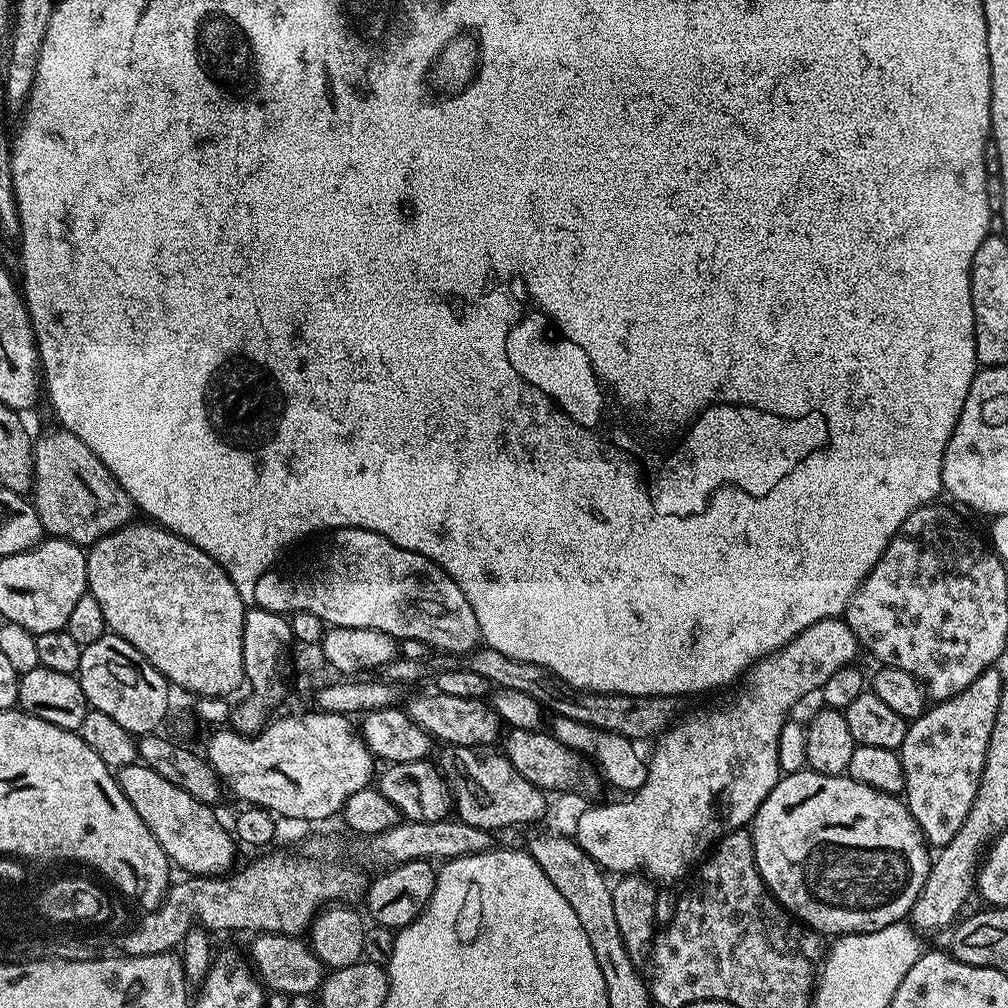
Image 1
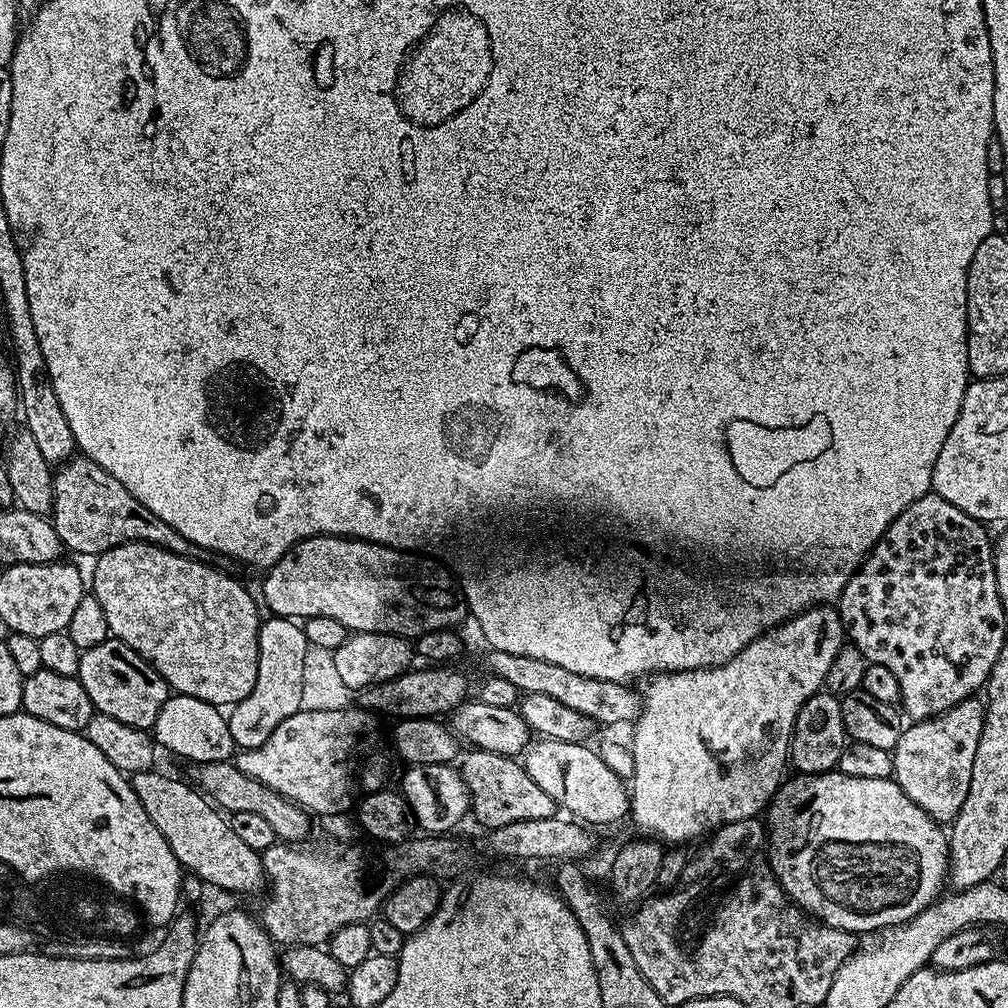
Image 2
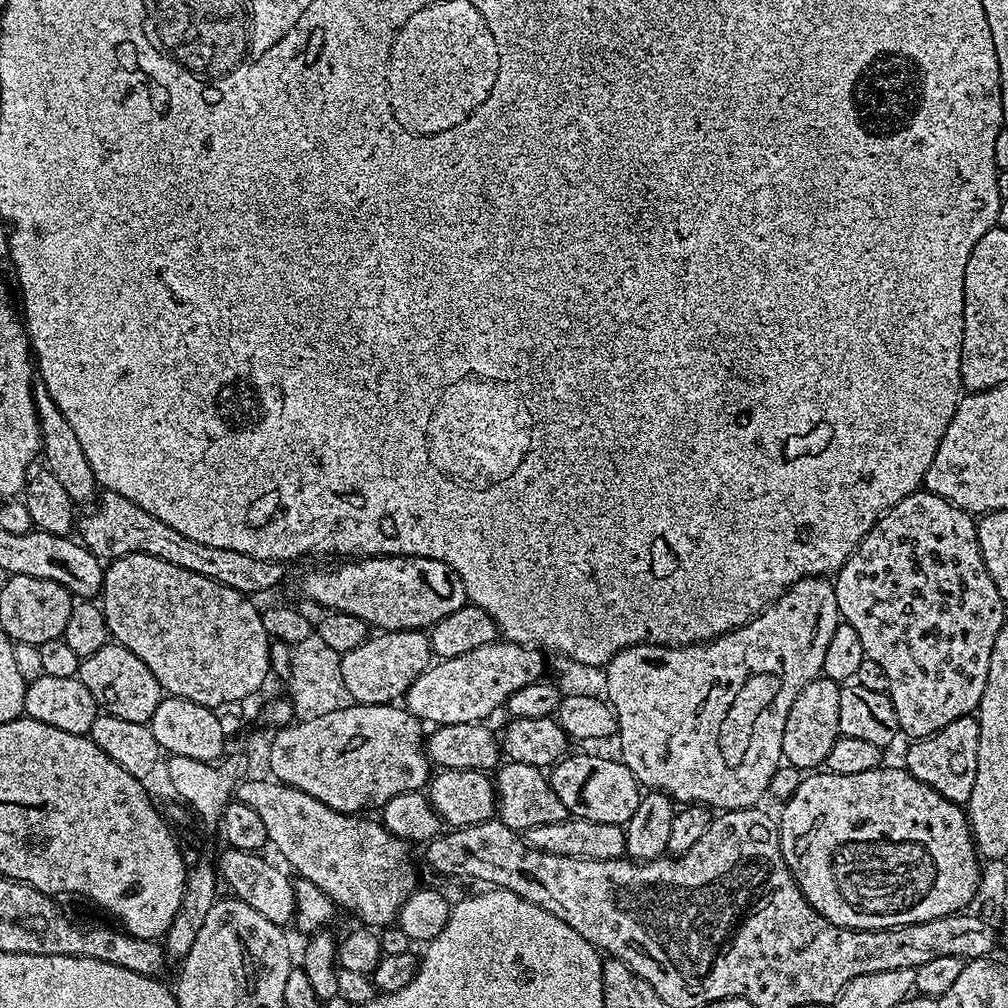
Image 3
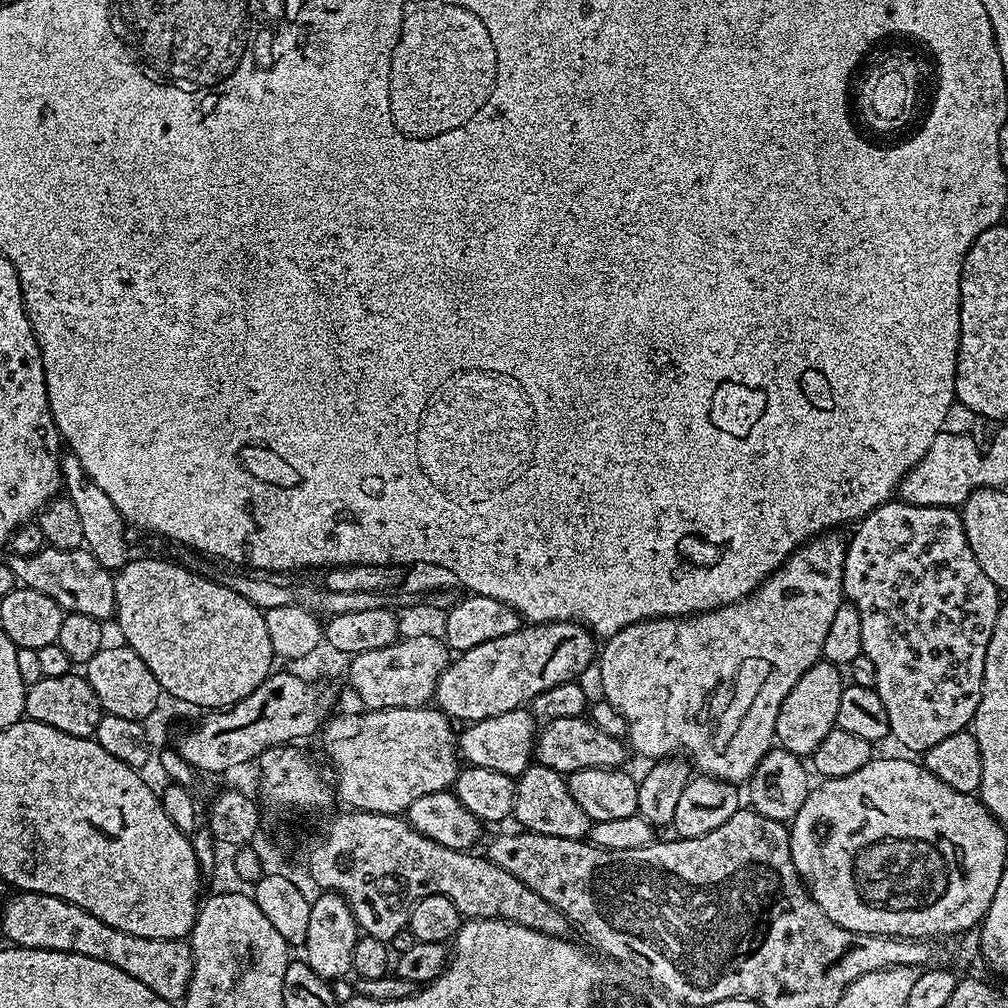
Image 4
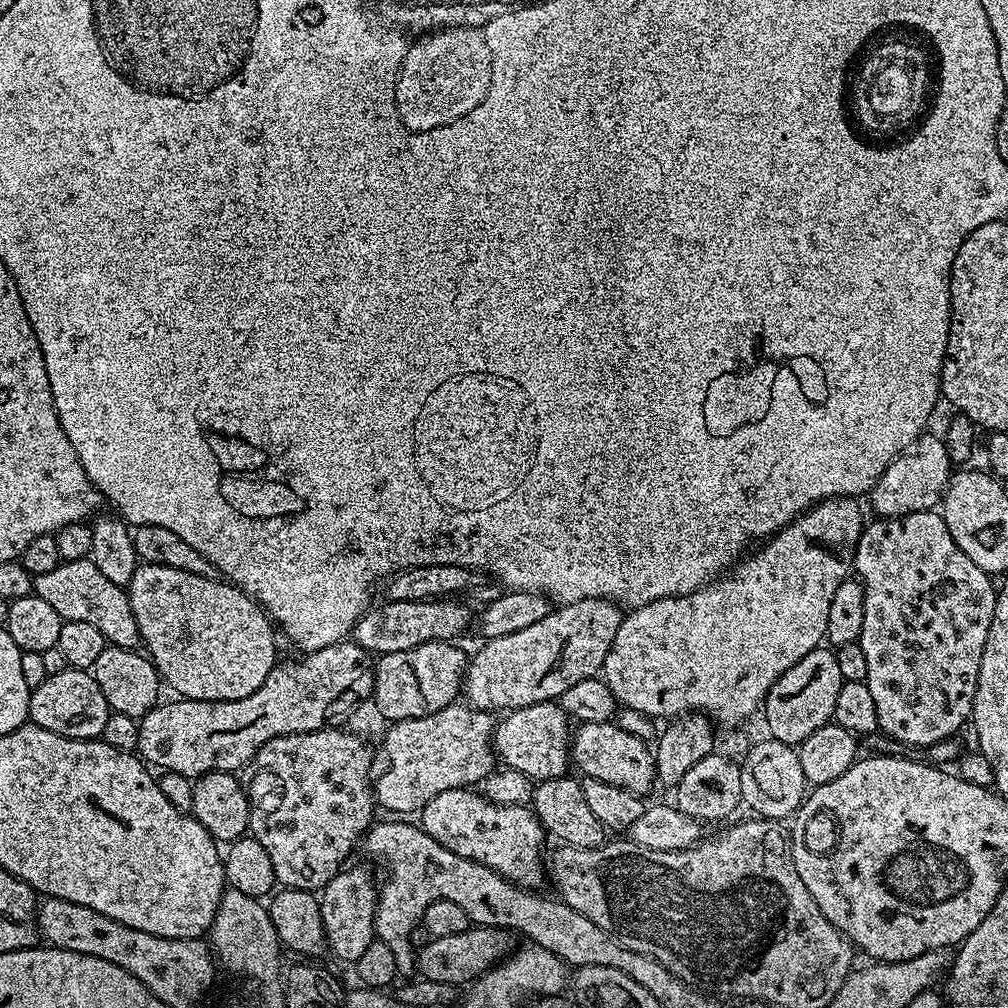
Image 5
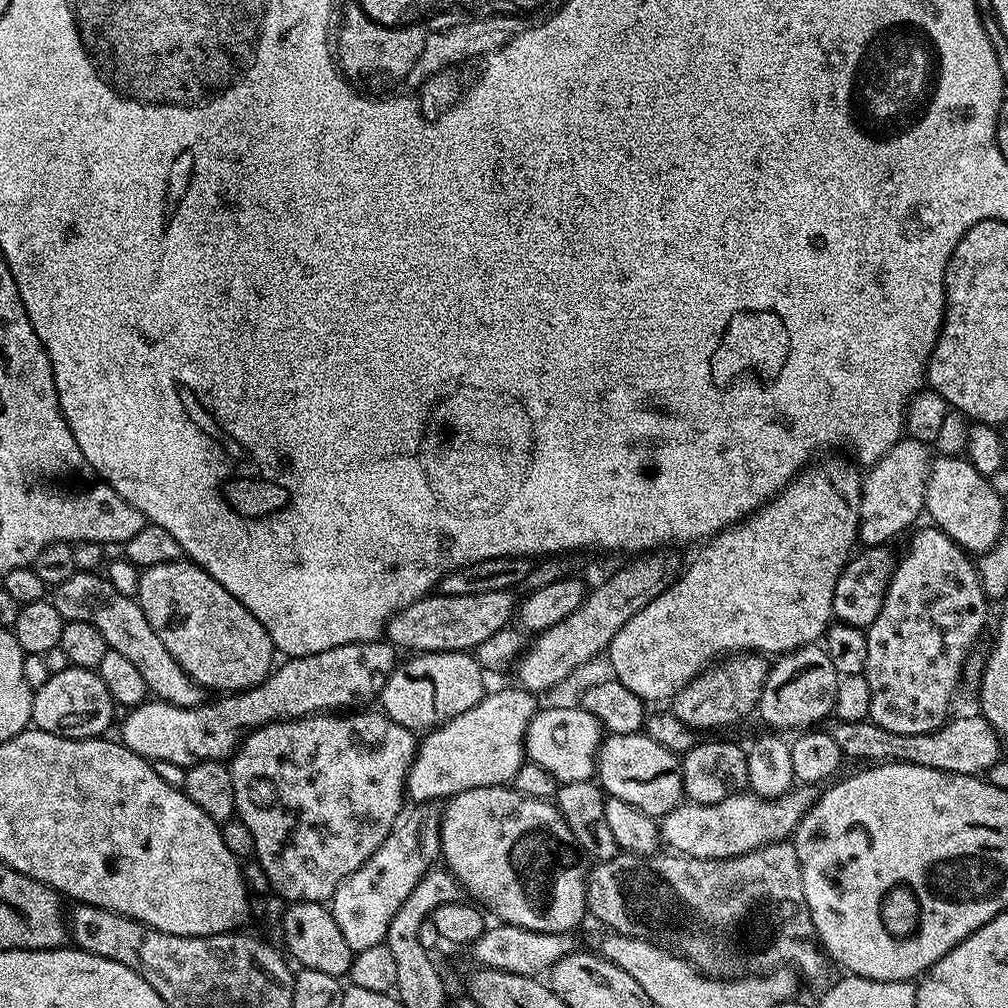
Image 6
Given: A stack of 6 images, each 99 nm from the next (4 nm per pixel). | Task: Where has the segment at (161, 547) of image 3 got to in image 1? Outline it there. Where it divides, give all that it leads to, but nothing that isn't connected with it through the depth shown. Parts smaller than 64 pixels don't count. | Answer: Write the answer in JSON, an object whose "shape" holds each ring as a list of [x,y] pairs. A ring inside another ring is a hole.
{"shape":[[[55,430],[34,444],[34,507],[40,527],[49,537],[91,546],[103,536],[133,523],[138,509],[114,474],[96,457],[94,450],[73,432]]]}

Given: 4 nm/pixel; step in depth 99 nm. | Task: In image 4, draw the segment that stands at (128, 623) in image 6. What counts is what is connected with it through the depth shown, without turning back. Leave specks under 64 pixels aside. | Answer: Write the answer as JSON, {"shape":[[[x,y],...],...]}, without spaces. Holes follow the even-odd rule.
{"shape":[[[43,547],[33,556],[12,554],[7,557],[10,570],[14,570],[17,581],[25,588],[38,590],[46,598],[54,598],[65,613],[90,614],[90,618],[108,622],[116,614],[116,581],[109,569],[102,567],[87,550],[58,550]]]}

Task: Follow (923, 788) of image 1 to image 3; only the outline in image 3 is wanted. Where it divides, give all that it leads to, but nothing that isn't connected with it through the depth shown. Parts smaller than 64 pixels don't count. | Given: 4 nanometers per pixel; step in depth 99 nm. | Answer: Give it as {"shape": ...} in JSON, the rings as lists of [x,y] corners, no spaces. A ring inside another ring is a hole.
{"shape":[[[975,715],[963,716],[950,726],[942,726],[932,736],[922,736],[911,741],[908,753],[902,761],[911,776],[930,786],[955,804],[967,805],[970,790],[974,790],[974,774],[978,770],[978,746],[980,745],[980,721]]]}

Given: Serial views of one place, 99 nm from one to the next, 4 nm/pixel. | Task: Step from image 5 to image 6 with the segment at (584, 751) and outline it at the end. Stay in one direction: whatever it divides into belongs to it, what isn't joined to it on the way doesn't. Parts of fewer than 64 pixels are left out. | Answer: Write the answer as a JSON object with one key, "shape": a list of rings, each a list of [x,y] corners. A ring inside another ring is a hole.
{"shape":[[[640,732],[605,735],[596,755],[596,776],[601,789],[611,799],[630,802],[630,806],[653,818],[662,818],[685,799],[681,757]]]}

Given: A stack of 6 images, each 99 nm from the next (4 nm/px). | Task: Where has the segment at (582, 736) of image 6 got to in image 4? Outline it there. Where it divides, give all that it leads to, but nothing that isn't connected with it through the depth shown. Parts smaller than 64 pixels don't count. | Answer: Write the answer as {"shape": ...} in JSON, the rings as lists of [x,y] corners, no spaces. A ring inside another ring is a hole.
{"shape":[[[527,707],[477,720],[465,728],[468,729],[462,732],[462,756],[471,767],[494,770],[498,774],[519,778],[533,763],[538,720]]]}

